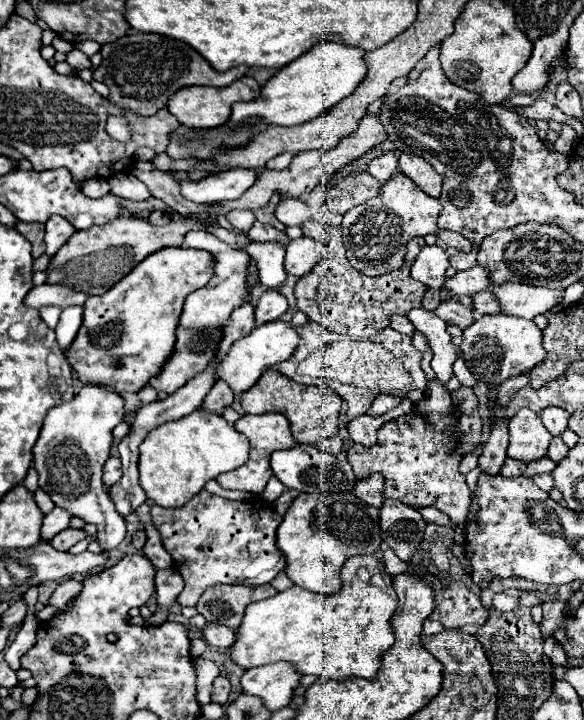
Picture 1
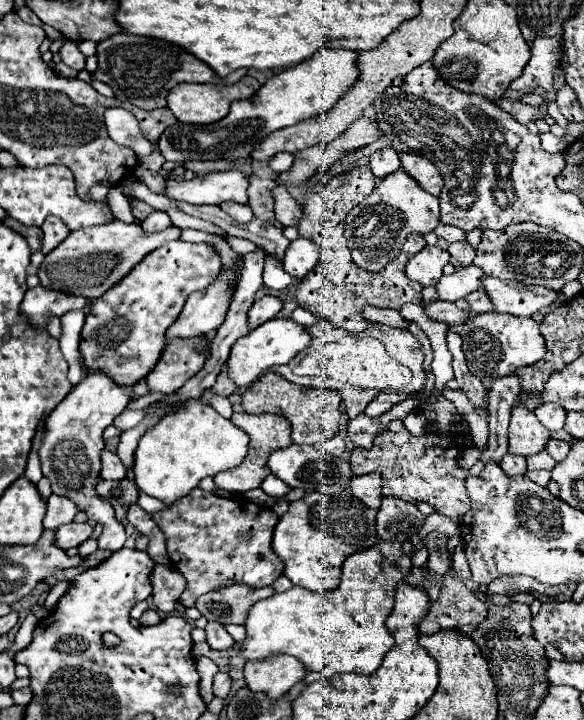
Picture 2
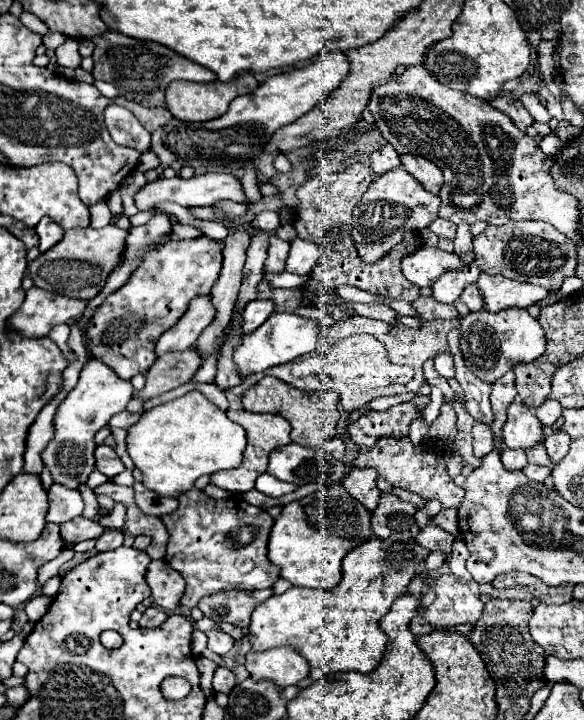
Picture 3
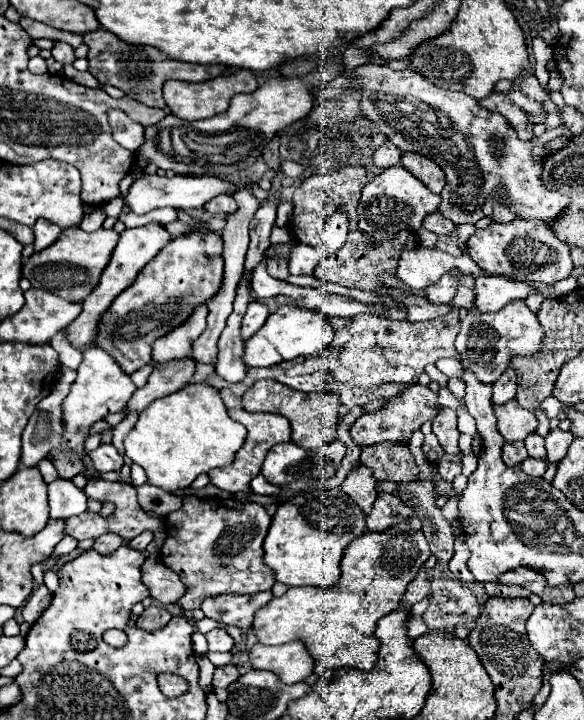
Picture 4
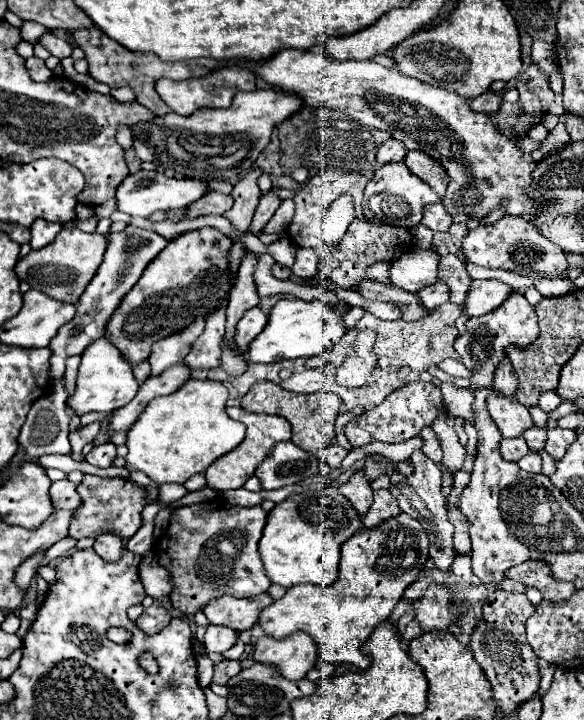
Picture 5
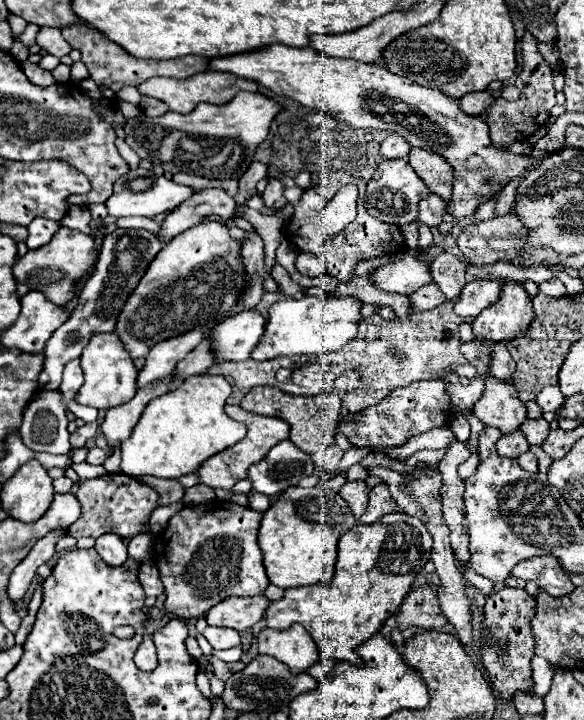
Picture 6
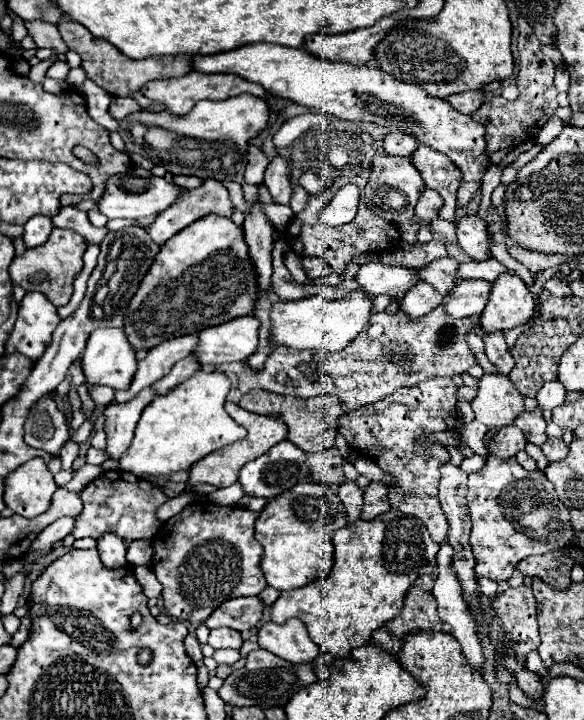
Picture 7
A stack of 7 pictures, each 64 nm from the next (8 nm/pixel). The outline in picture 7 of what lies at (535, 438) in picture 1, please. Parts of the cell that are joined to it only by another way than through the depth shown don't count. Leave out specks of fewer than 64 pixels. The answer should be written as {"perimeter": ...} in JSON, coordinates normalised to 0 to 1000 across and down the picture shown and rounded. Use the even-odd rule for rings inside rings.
{"perimeter":[[[829,519],[805,564],[818,586],[849,597],[877,589],[877,583],[897,572],[894,550],[863,519]]]}

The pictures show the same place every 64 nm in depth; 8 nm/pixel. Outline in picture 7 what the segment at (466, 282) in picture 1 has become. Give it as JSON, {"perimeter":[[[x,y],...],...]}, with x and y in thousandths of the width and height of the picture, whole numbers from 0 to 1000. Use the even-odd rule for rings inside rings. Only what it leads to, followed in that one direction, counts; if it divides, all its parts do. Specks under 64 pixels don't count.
{"perimeter":[[[719,389],[712,397],[699,403],[699,408],[692,408],[692,414],[685,414],[685,431],[699,439],[702,447],[712,447],[726,436],[753,425],[757,417],[760,411],[753,411],[753,406],[747,406],[736,394]]]}

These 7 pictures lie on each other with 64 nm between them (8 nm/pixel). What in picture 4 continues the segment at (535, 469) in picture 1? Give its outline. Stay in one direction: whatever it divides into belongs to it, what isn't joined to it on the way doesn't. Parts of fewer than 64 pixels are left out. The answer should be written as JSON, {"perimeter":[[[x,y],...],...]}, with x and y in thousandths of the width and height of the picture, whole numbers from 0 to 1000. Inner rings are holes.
{"perimeter":[[[911,600],[911,606],[904,606],[904,611],[897,611],[897,617],[904,622],[904,633],[911,633],[911,636],[935,636],[932,608],[921,600]]]}

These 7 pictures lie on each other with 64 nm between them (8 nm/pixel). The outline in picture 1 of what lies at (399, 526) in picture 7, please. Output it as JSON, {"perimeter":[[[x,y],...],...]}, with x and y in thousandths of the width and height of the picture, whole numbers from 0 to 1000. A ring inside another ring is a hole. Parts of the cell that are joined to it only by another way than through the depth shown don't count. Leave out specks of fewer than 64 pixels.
{"perimeter":[[[647,764],[644,769],[630,769],[630,772],[606,772],[606,775],[596,775],[592,783],[586,786],[586,817],[582,817],[582,822],[575,822],[575,825],[565,825],[565,828],[534,828],[531,819],[514,817],[514,814],[500,814],[497,819],[476,822],[476,825],[469,825],[466,831],[455,831],[455,833],[445,833],[445,836],[438,836],[438,839],[428,839],[428,842],[421,844],[418,861],[414,861],[414,867],[411,867],[411,872],[408,872],[408,886],[404,886],[404,892],[397,894],[397,906],[394,906],[394,908],[397,908],[397,917],[401,917],[404,922],[411,922],[414,928],[421,928],[421,931],[425,931],[425,928],[435,928],[435,925],[449,925],[449,922],[466,922],[466,919],[476,919],[476,917],[493,917],[493,919],[507,922],[507,931],[510,931],[514,936],[538,936],[538,939],[548,939],[548,942],[555,942],[555,944],[565,944],[565,942],[572,942],[572,944],[589,944],[589,942],[596,942],[596,939],[616,939],[616,942],[637,944],[637,942],[644,939],[647,928],[651,928],[651,917],[654,917],[658,903],[664,903],[664,900],[675,894],[675,881],[671,881],[668,858],[671,858],[671,853],[675,853],[678,842],[682,842],[682,831],[678,831],[678,822],[675,822],[675,817],[671,817],[675,800],[664,797],[664,794],[654,794],[654,803],[637,803],[637,800],[647,794],[651,786],[654,786],[654,792],[658,792],[658,783],[654,783],[654,764]]]}

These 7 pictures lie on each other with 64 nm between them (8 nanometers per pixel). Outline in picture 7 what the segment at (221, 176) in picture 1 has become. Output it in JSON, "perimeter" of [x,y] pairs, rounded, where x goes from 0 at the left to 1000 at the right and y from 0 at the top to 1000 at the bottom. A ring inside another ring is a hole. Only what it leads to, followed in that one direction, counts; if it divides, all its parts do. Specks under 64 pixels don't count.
{"perimeter":[[[226,231],[216,242],[188,244],[182,250],[178,272],[171,272],[171,281],[164,281],[164,283],[168,283],[168,292],[185,303],[243,306],[243,303],[253,303],[253,300],[267,300],[271,294],[288,289],[288,283],[295,283],[308,267],[312,267],[308,258],[288,256],[281,247],[264,244],[257,236]]]}

